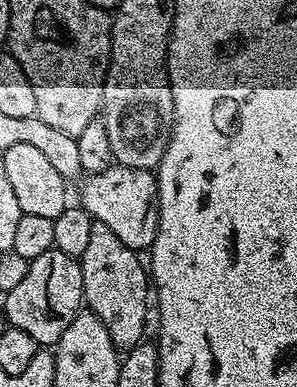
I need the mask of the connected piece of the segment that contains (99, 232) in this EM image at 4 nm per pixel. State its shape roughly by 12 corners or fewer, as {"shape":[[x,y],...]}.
{"shape":[[109,226],[79,260],[116,349],[144,343],[149,272]]}

